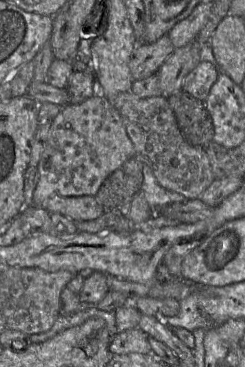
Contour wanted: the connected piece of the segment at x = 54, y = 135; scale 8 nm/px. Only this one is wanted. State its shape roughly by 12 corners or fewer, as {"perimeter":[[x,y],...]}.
{"perimeter":[[101,92],[61,107],[31,206],[95,196],[135,156]]}

